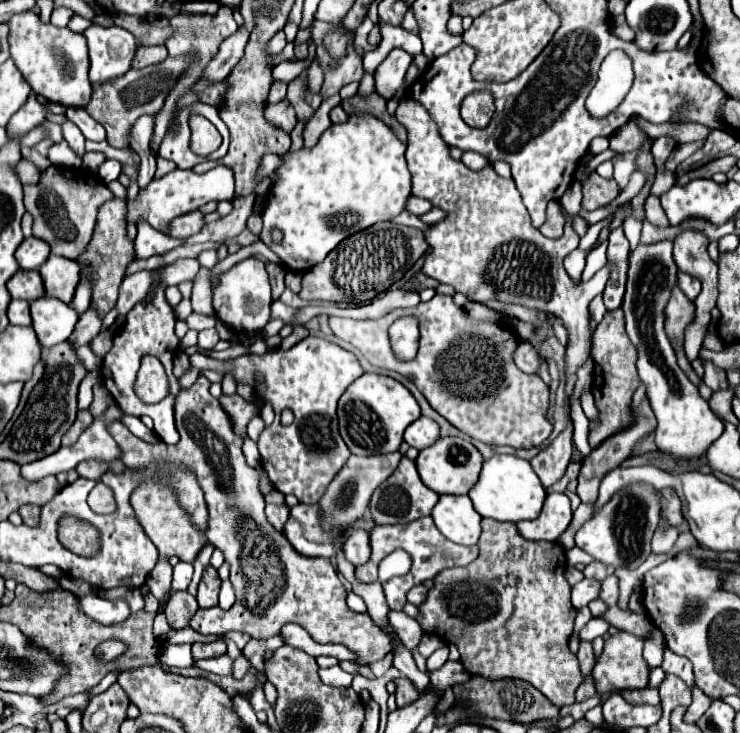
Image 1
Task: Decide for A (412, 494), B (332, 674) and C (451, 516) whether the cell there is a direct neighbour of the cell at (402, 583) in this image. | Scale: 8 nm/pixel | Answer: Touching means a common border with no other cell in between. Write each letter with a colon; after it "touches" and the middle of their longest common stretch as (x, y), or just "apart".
A: touches (405, 523)
B: apart
C: touches (446, 537)

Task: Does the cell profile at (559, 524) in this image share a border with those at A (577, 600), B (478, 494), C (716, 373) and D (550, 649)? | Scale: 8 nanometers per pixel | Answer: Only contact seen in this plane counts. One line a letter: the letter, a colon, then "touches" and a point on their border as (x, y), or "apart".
A: apart
B: touches (538, 514)
C: apart
D: touches (529, 539)

